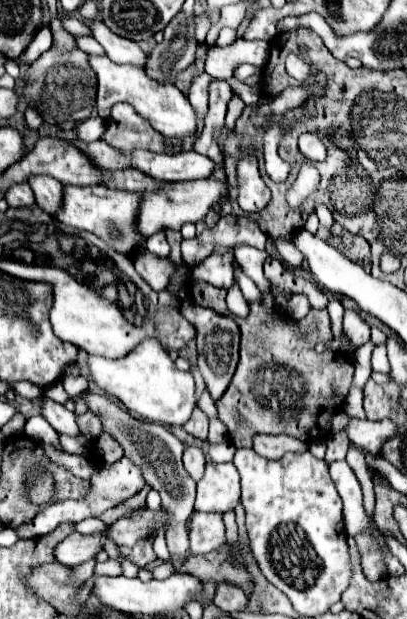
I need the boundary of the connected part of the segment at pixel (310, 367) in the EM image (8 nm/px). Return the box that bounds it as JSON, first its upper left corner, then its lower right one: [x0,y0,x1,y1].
[187,281,353,447]

